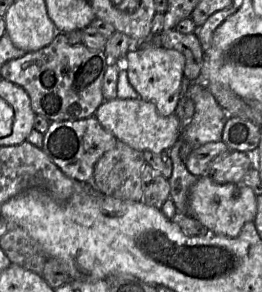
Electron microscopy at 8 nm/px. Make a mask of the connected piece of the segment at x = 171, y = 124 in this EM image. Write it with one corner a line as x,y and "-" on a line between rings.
141,98
104,101
94,113
102,127
110,132
118,141
131,148
144,152
166,153
176,143
181,130
181,122
176,115
163,116
156,106

